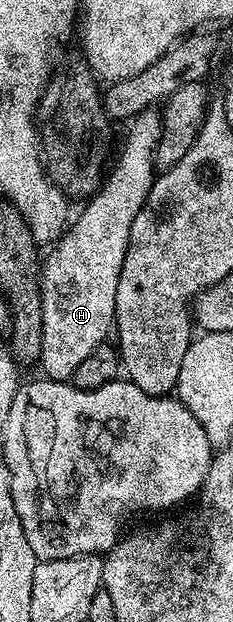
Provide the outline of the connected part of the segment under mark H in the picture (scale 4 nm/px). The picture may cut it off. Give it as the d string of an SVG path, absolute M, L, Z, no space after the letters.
M157 110L142 111L129 120L130 132L126 135L126 144L118 155L118 164L109 168L104 182L97 192L89 196L86 208L77 215L62 233L62 238L49 248L50 256L45 256L40 267L42 280L42 357L41 374L47 379L59 381L73 380L80 361L96 349L96 345L107 342L109 333L115 326L114 310L116 309L116 285L120 285L120 269L124 265L124 257L128 253L128 237L132 233L132 221L136 221L136 213L144 205L148 193L156 178L154 154L162 132L162 116Z

